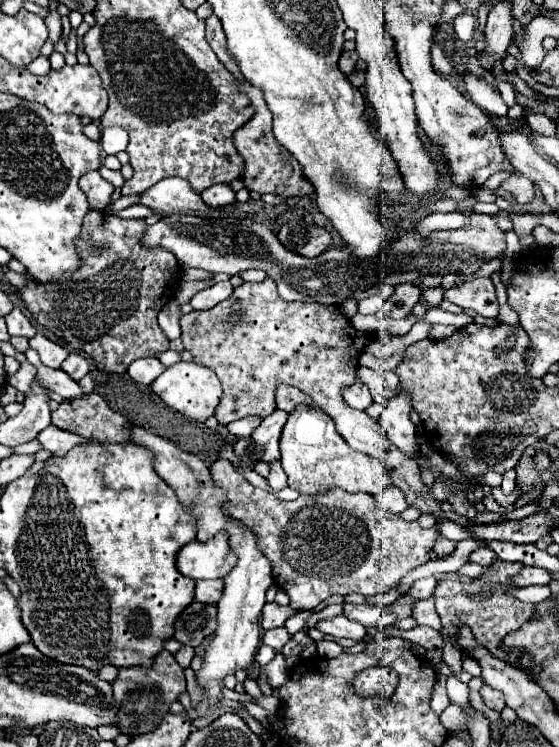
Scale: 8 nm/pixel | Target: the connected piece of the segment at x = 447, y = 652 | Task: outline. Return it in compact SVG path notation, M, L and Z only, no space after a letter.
M442 636L442 638L445 641L442 659L450 667L452 673L456 675L462 671L462 656L447 636Z

